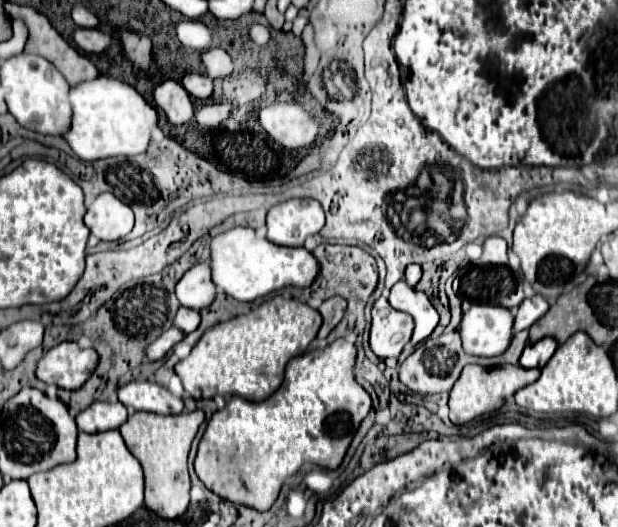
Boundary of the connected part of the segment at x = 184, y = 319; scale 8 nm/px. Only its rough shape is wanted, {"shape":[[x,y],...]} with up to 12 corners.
{"shape":[[179,307],[173,325],[187,335],[197,329],[197,311]]}

